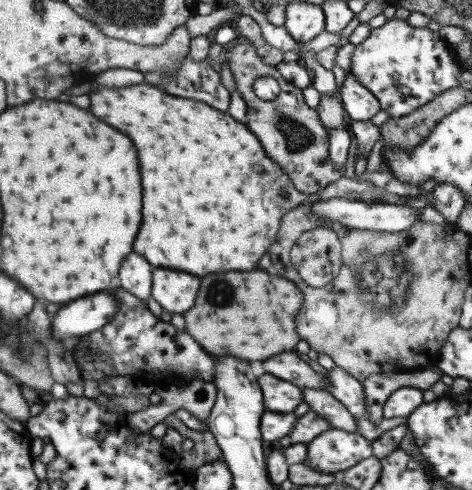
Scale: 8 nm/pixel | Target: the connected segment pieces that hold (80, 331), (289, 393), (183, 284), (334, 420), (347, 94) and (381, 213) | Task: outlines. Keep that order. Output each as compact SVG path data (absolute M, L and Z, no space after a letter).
M98 292L68 302L52 320L54 338L74 338L103 328L118 312L116 298L110 292Z
M264 374L260 380L266 411L289 413L302 402L302 390L290 382L284 382L276 376Z
M153 268L151 297L169 313L184 314L194 307L198 288L200 278L196 276Z
M304 389L304 402L312 411L325 418L330 426L346 432L359 432L364 426L355 416L326 390Z
M347 72L338 90L348 121L363 121L381 110L379 100L354 75Z
M333 198L311 205L311 213L336 221L351 229L371 230L371 232L382 231L387 233L407 231L414 227L419 220L420 209L404 204L393 204L392 202L365 202L362 200L354 201L350 199Z

